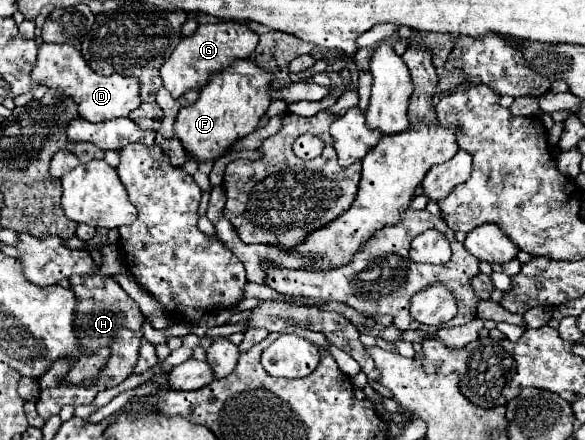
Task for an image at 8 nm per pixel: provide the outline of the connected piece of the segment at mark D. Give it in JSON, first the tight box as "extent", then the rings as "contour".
{"extent":[31,44,139,122],"contour":[[[41,44],[37,64],[31,72],[33,84],[57,88],[63,96],[71,96],[79,106],[79,116],[89,122],[105,122],[119,116],[129,116],[139,106],[139,80],[123,74],[101,76],[93,72],[83,60],[81,52],[67,44]]]}

